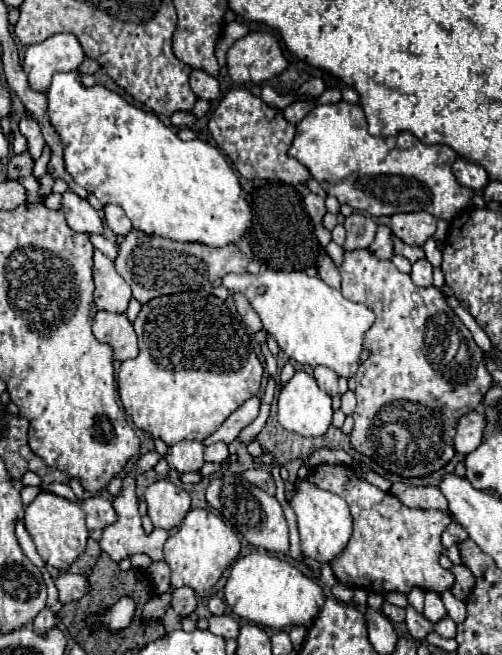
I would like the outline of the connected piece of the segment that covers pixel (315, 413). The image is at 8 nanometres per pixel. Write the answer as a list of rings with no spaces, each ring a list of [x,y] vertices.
[[[297,371],[293,375],[293,379],[281,389],[277,403],[279,403],[279,423],[287,431],[299,433],[303,437],[319,437],[325,435],[327,429],[331,427],[331,417],[333,417],[331,397],[317,387],[313,375],[309,375],[307,371]]]

